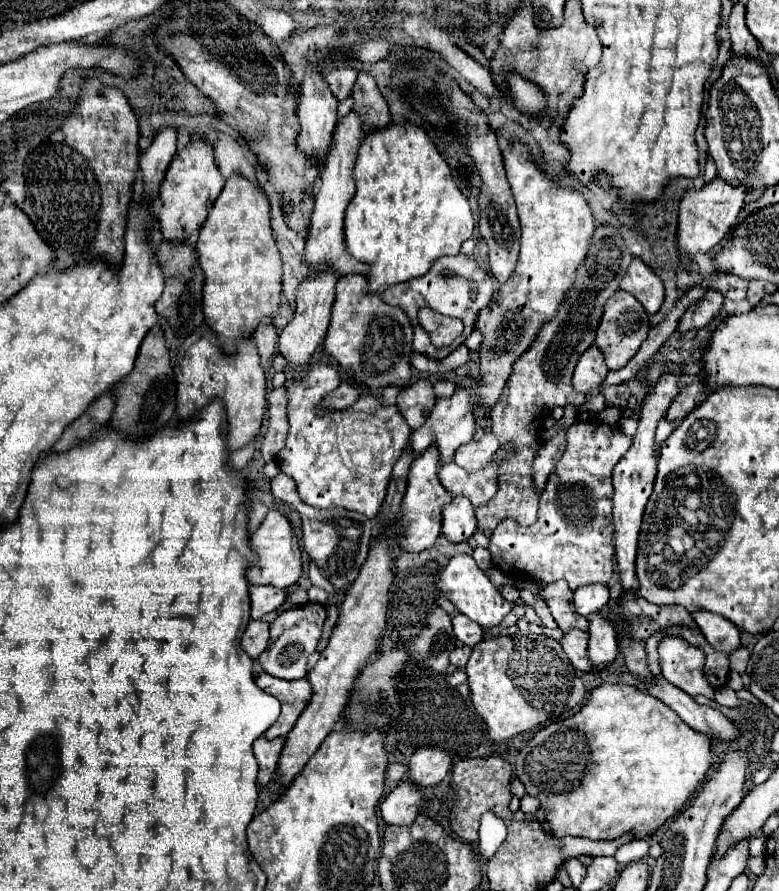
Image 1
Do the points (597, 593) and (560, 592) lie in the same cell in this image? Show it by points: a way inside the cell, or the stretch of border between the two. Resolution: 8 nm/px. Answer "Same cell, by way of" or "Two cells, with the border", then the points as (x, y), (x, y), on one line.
Two cells, with the border (574, 591), (574, 607), (577, 609), (577, 612), (581, 616), (588, 618)

